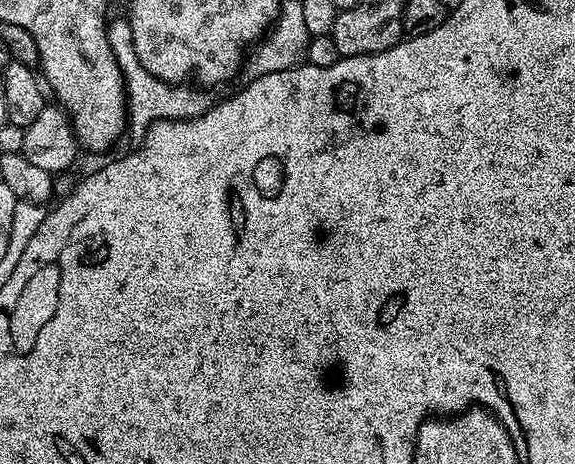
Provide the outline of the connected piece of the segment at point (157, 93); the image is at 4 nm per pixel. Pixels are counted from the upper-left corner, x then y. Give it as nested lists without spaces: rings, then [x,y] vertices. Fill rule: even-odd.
[[[121,19],[108,26],[109,42],[115,55],[121,74],[125,76],[125,99],[127,102],[127,129],[134,133],[137,139],[144,137],[145,133],[157,121],[188,121],[191,117],[197,117],[204,113],[211,104],[208,92],[200,88],[192,87],[185,83],[162,84],[155,75],[151,75],[139,63],[135,55],[135,47],[131,39],[128,20]]]

